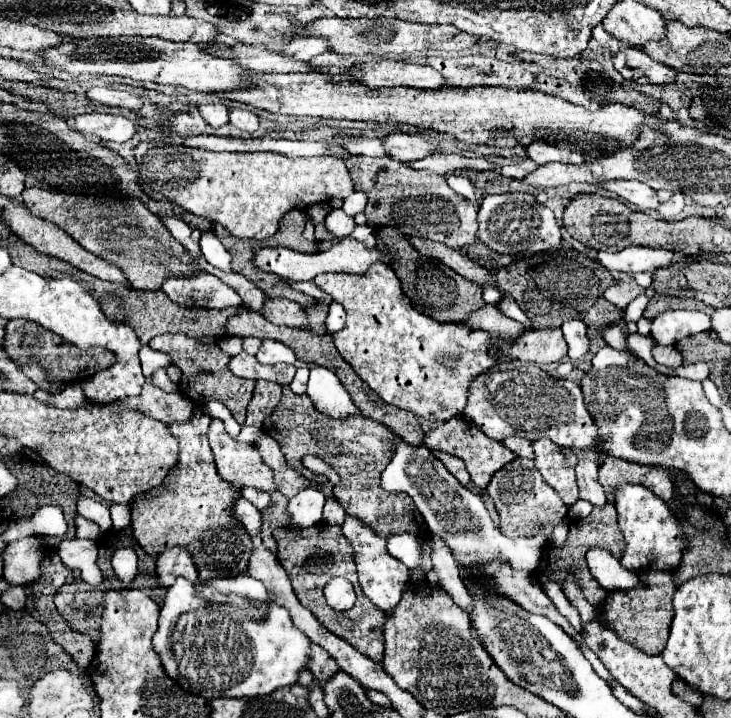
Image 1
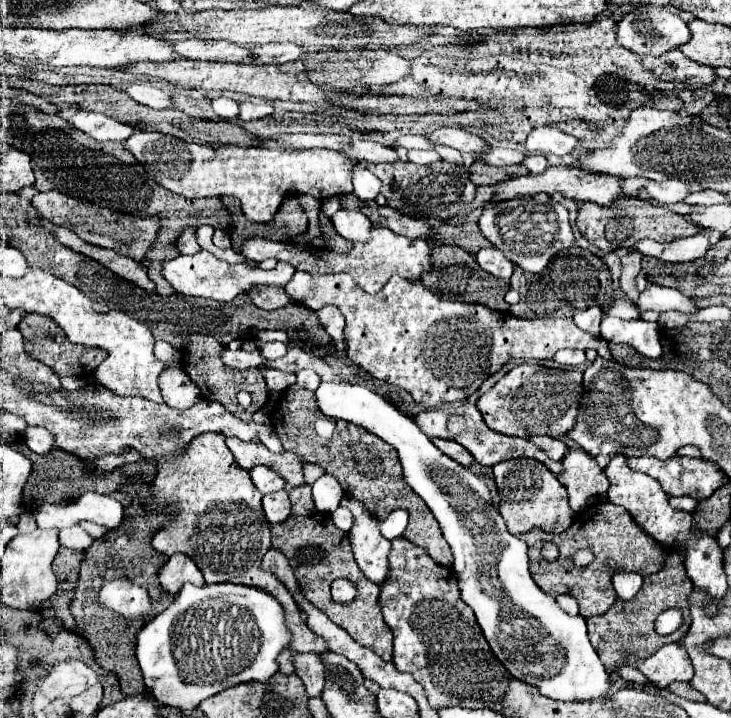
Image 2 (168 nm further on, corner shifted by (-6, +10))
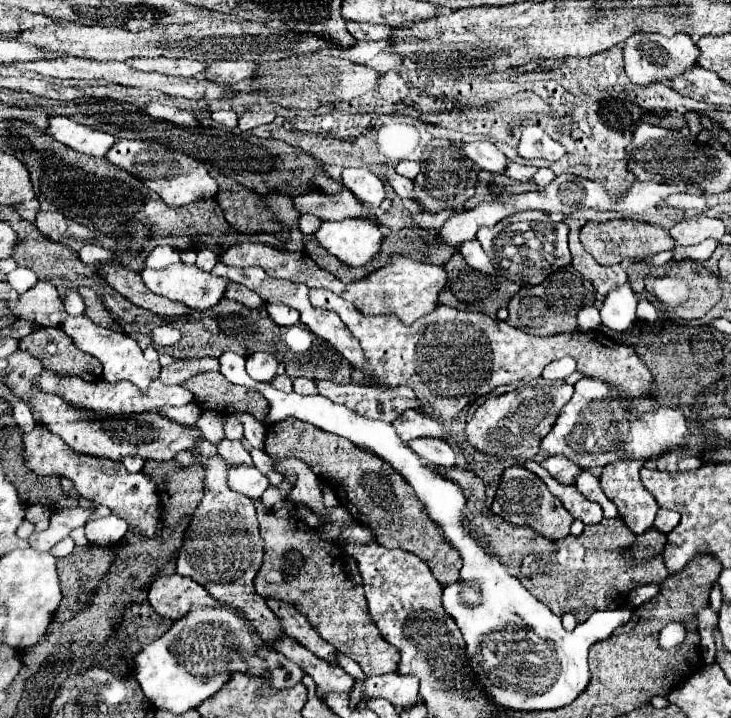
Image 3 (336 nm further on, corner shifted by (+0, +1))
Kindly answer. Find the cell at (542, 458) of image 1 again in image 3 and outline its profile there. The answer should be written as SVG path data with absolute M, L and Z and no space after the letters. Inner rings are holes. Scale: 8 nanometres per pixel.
M582 470L578 476L576 476L576 488L592 502L598 502L604 510L604 516L608 518L616 518L618 512L616 512L616 506L606 498L606 494L602 492L600 488L600 482L594 474L590 474L588 470Z

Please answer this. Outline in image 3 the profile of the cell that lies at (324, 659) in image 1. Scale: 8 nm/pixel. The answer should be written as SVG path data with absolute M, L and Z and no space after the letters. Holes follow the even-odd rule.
M182 450L174 458L182 468L192 464L204 466L204 496L200 506L194 510L190 528L184 534L184 542L180 546L180 554L176 560L176 572L180 576L188 576L202 584L216 602L232 604L244 612L246 618L252 618L260 626L260 638L266 644L272 644L284 638L280 618L266 606L264 598L254 590L254 576L262 564L264 542L258 532L256 522L256 506L254 502L230 490L228 486L228 464L216 456L202 456L192 450Z

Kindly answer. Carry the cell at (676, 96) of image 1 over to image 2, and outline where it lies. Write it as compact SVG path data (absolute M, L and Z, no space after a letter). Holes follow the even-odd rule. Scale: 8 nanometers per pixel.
M684 89L680 91L680 99L684 101L684 111L690 115L700 115L700 111L714 101L714 93L706 89Z

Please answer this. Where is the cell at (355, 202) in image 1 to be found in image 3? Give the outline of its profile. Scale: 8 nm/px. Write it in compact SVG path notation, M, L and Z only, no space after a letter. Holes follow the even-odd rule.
M346 168L342 172L342 182L360 202L370 206L380 206L380 202L386 198L382 180L368 168Z

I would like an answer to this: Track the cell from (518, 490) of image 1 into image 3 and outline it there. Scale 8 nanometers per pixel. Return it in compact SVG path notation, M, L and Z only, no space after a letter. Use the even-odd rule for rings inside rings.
M510 466L510 468L504 470L504 474L500 478L500 486L496 490L496 498L490 506L490 510L494 514L502 516L504 520L508 520L510 524L530 526L540 536L544 536L546 540L552 540L552 542L568 536L570 534L570 524L574 522L572 514L548 490L548 486L536 474L532 474L530 470L526 470L522 466Z

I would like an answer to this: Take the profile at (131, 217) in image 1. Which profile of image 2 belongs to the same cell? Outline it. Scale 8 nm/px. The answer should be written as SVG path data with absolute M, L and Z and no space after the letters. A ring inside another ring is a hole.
M58 191L36 193L32 197L32 205L38 209L42 219L74 231L80 239L84 239L84 241L88 241L92 245L98 245L98 247L104 247L104 249L114 249L116 253L132 257L138 263L142 263L146 251L150 249L152 241L156 239L158 227L160 227L158 217L140 219L140 217L132 217L132 215L122 215L122 213L110 211L106 207L100 207L96 203L66 197L66 195L58 193Z

